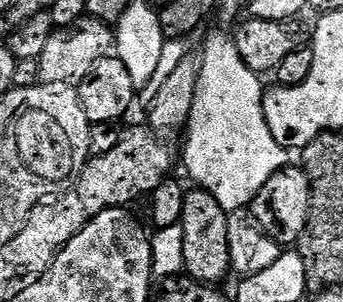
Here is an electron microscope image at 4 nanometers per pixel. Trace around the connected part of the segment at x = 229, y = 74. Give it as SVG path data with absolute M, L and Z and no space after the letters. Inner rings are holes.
M234 38L213 39L206 45L203 55L201 54L193 109L185 128L187 144L183 147L183 163L195 182L192 184L198 185L204 191L211 191L213 197L217 197L221 209L229 213L250 208L265 181L269 181L273 173L277 173L289 163L288 148L277 145L273 133L269 133L269 125L263 112L265 87L259 83L262 83L260 76L254 75L245 65L245 61L241 61Z

